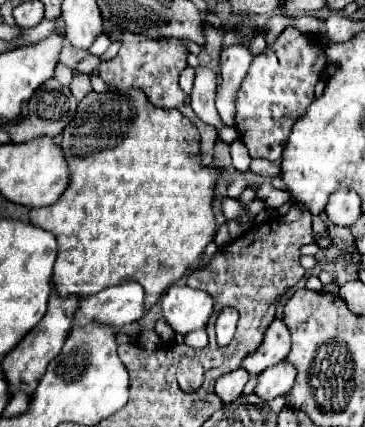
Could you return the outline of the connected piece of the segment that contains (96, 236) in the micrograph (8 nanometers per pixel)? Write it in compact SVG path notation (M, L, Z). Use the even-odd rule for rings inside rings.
M131 90L131 92L125 92L125 94L115 94L115 92L97 94L97 92L89 92L79 102L77 114L73 116L73 120L65 126L61 142L59 142L59 148L61 148L67 164L69 164L71 182L69 182L69 186L65 188L65 192L61 194L61 198L55 204L45 206L45 208L33 208L29 212L29 220L35 226L53 232L55 238L57 238L57 242L59 242L59 256L57 256L55 270L53 270L53 286L55 286L57 294L61 298L79 296L79 294L87 296L87 294L101 292L107 286L121 284L125 280L135 280L145 290L145 312L149 312L151 306L161 298L161 294L169 286L173 286L191 268L191 264L203 254L205 246L209 242L213 242L213 238L215 238L217 224L215 224L211 202L213 202L213 182L217 180L219 172L213 170L213 168L203 168L199 164L199 130L191 124L191 120L187 120L183 114L179 114L175 110L163 112L161 108L151 108L147 104L147 98L139 90Z

